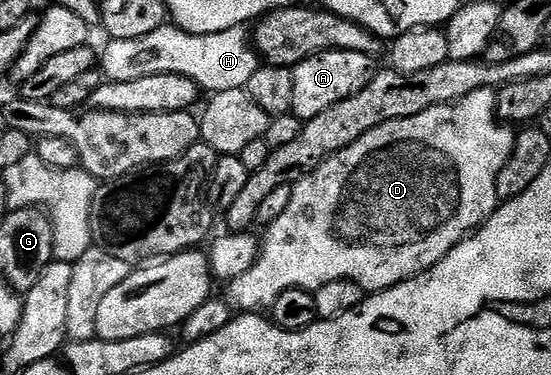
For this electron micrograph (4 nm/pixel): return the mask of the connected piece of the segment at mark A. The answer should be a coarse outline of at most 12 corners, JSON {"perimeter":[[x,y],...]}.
{"perimeter":[[328,50],[292,67],[302,124],[363,92],[372,54]]}

